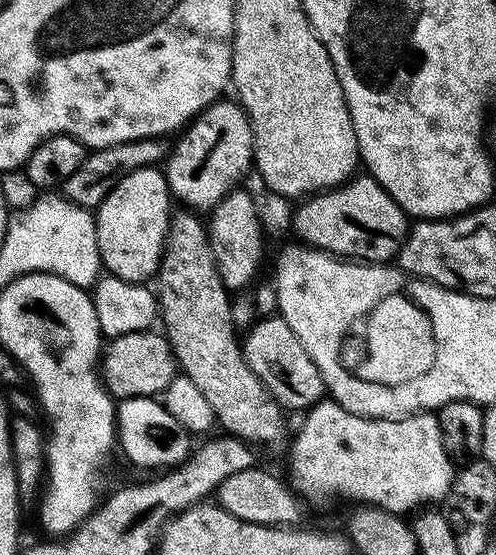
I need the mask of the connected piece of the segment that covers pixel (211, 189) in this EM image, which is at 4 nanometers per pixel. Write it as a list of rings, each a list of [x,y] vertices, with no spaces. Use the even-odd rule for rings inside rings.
[[[221,99],[214,105],[208,106],[199,117],[195,118],[183,130],[181,139],[177,145],[171,146],[170,152],[166,157],[166,176],[168,178],[168,191],[173,198],[181,201],[181,206],[187,207],[192,211],[210,211],[222,200],[227,193],[241,184],[240,180],[247,175],[248,169],[253,168],[252,160],[252,128],[248,122],[248,114],[244,112],[242,106],[235,100]]]

